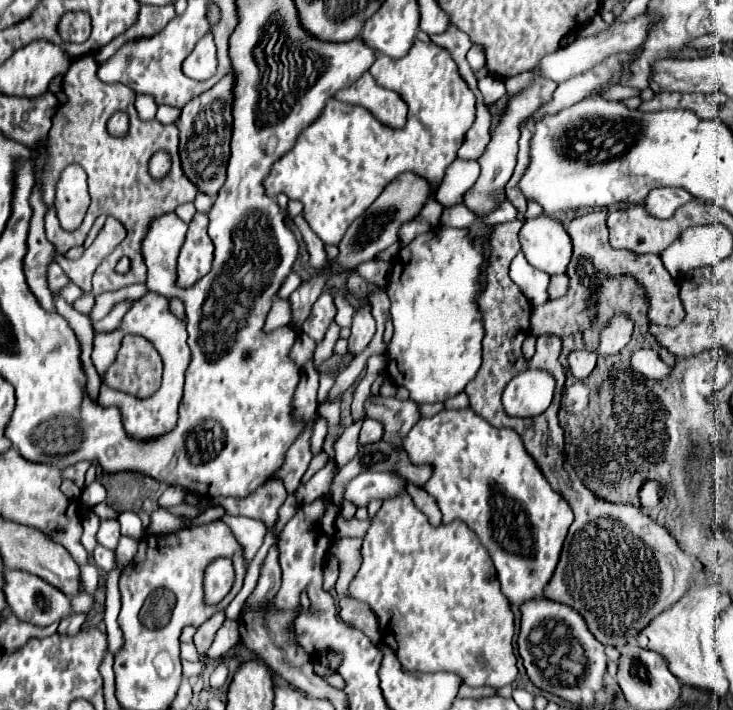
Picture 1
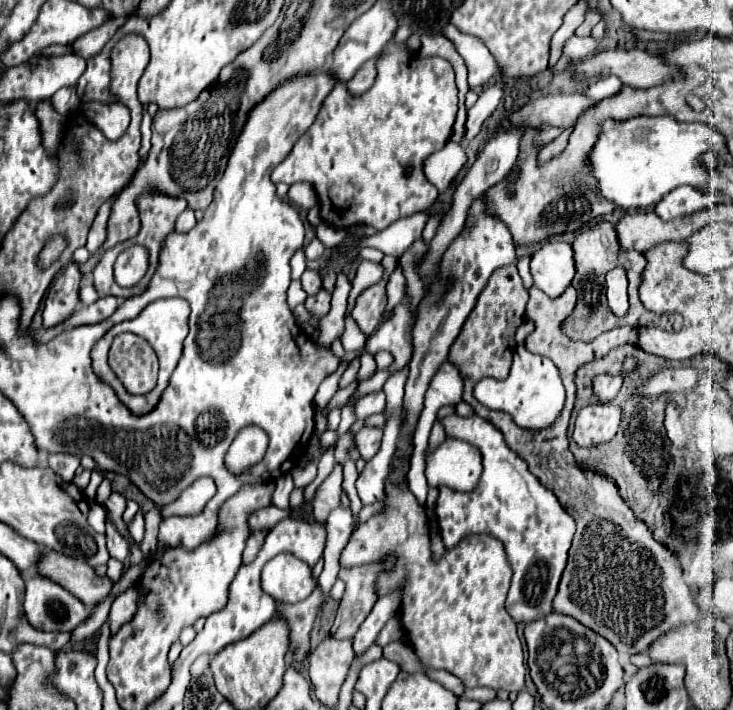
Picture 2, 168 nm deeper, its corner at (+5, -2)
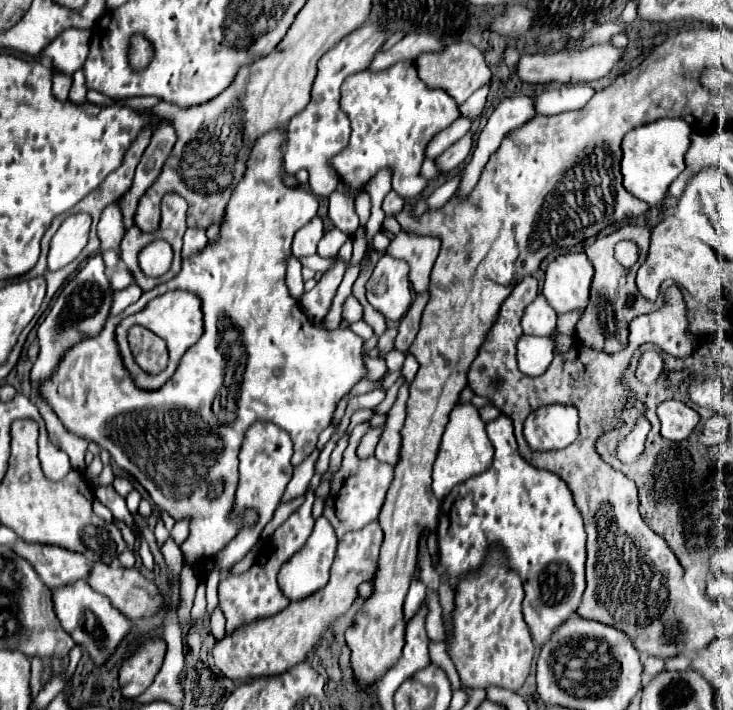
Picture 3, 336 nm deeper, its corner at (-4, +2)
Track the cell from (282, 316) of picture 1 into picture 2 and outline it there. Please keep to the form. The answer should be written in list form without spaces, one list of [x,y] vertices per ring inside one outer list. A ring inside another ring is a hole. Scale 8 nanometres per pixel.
[[[292,280],[290,288],[288,288],[288,306],[294,308],[296,304],[306,300],[306,292],[302,290],[302,282],[300,280]]]

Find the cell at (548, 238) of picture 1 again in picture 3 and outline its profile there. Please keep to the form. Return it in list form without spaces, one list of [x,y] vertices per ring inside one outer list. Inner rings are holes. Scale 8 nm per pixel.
[[[565,252],[555,256],[545,270],[543,294],[555,312],[573,308],[585,310],[589,298],[593,266],[585,252]]]

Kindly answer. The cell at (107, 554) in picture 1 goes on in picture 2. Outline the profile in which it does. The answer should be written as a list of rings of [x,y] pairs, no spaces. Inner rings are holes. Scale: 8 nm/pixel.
[[[110,518],[106,520],[106,538],[108,538],[108,550],[110,550],[110,556],[124,562],[128,552],[130,552],[130,544],[128,540],[118,532],[114,530],[116,526],[110,522]]]

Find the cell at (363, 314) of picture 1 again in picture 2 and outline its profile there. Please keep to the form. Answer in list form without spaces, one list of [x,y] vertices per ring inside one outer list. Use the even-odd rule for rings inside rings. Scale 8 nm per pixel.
[[[380,280],[376,284],[372,284],[370,288],[366,288],[364,292],[358,294],[352,316],[358,322],[360,330],[370,336],[378,324],[380,324],[380,316],[384,314],[388,304],[388,296],[386,296],[386,280]]]

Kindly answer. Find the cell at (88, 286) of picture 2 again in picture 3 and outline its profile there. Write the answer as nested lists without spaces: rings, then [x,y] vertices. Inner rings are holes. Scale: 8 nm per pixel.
[[[119,263],[113,269],[106,269],[106,275],[111,282],[111,290],[123,290],[131,284],[131,274],[127,274],[127,268]]]

